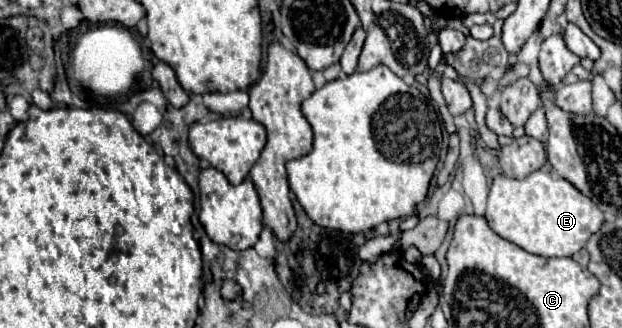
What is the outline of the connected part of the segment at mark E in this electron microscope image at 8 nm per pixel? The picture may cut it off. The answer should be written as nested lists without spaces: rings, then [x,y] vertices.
[[[537,170],[523,180],[503,174],[497,176],[491,184],[485,218],[489,228],[501,238],[543,258],[573,256],[605,222],[603,212],[593,200],[583,192],[577,192],[569,180],[561,180],[555,172],[543,170]]]

